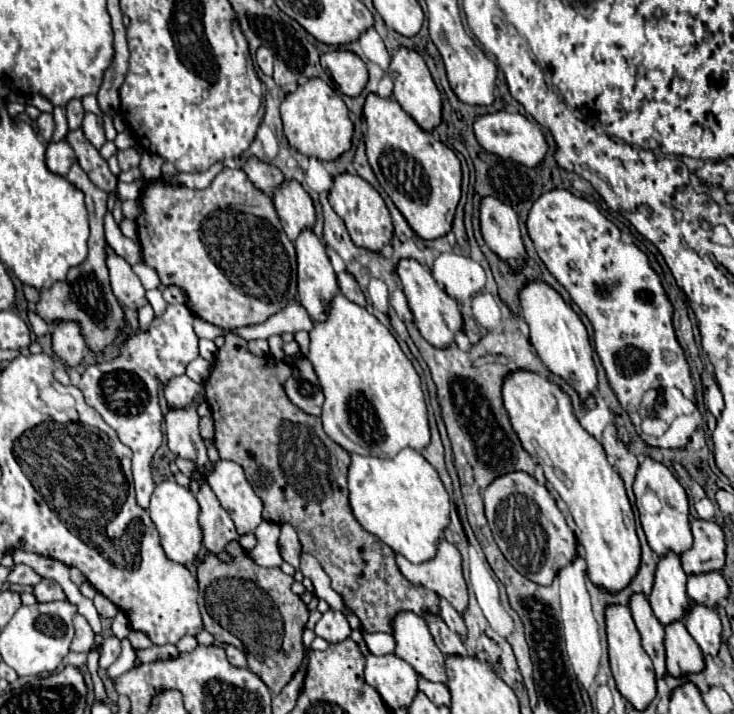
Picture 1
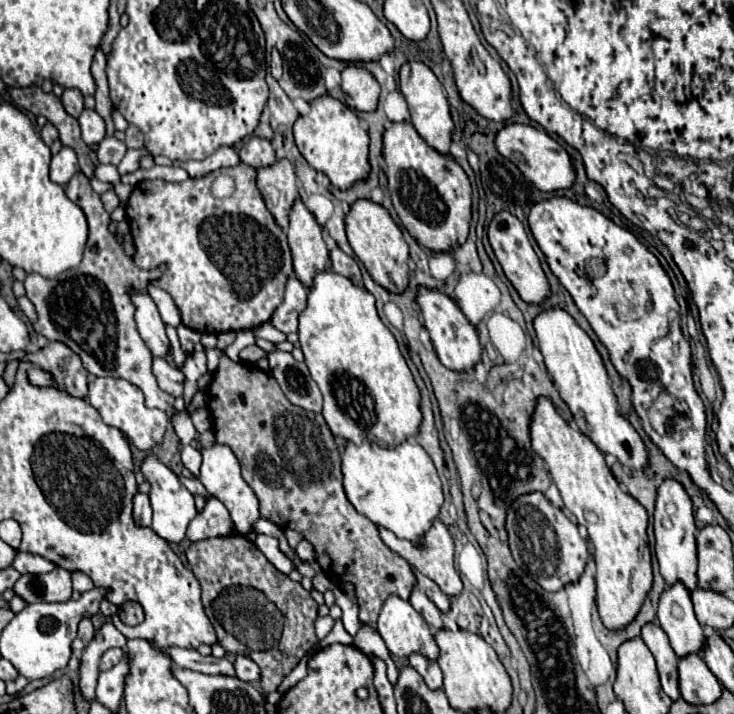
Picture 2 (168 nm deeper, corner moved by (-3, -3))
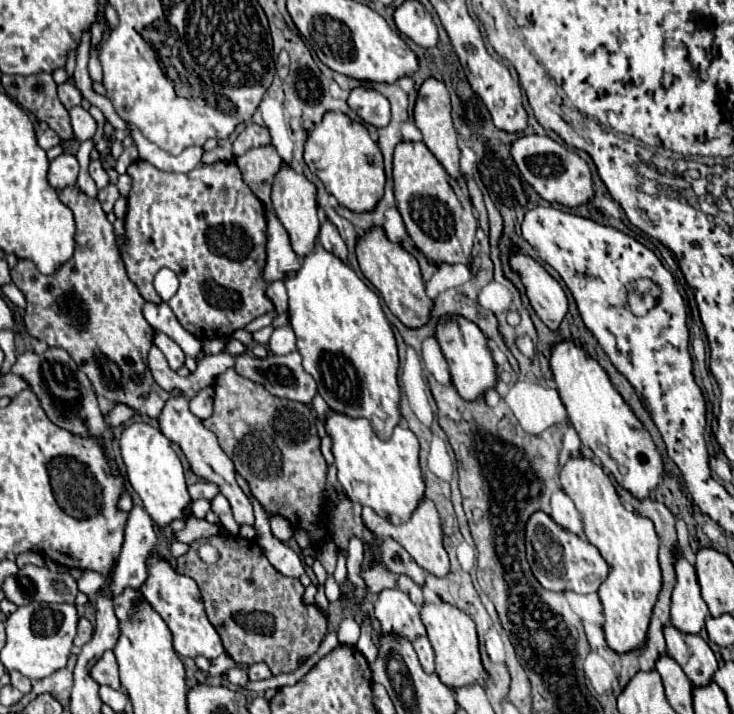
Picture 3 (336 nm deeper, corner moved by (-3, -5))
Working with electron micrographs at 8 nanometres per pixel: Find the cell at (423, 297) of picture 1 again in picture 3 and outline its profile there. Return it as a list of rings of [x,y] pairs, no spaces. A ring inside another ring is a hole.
[[[444,319],[436,327],[436,339],[448,361],[452,385],[456,387],[460,397],[464,397],[466,401],[476,401],[484,397],[488,389],[496,387],[496,363],[488,349],[488,339],[474,323],[466,319],[460,319],[460,323],[456,323],[454,319]]]

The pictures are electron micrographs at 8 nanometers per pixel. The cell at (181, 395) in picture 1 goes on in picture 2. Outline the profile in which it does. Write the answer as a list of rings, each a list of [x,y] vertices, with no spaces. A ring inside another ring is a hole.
[[[154,357],[152,373],[156,375],[162,391],[170,393],[172,397],[182,397],[182,393],[184,393],[184,373],[180,369],[170,367],[162,357]]]

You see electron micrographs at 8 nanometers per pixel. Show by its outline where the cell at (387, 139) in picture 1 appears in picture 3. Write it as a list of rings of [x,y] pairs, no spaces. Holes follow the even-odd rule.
[[[402,141],[394,151],[394,195],[398,203],[398,211],[404,219],[406,231],[412,237],[424,257],[434,263],[462,263],[472,265],[474,237],[478,229],[478,219],[474,225],[474,207],[464,201],[458,201],[456,191],[448,183],[450,177],[444,167],[436,161],[436,157],[428,151],[424,143]]]

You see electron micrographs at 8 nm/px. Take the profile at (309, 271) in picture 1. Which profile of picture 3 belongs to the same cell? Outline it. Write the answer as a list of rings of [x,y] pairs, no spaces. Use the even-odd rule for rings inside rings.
[[[282,163],[280,171],[276,173],[274,183],[272,183],[272,205],[274,205],[278,219],[282,221],[282,225],[286,227],[286,231],[290,235],[294,251],[300,257],[308,255],[312,251],[314,241],[320,231],[320,221],[316,215],[316,187],[314,187],[314,183],[310,183],[302,173],[296,173],[288,163]]]

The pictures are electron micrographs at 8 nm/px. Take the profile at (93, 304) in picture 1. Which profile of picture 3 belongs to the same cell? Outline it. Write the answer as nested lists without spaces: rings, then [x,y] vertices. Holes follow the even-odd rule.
[[[64,187],[58,197],[74,215],[74,255],[52,275],[42,275],[32,261],[24,259],[18,259],[10,269],[12,283],[26,297],[26,331],[50,347],[68,351],[78,369],[92,381],[96,393],[110,403],[124,403],[146,417],[158,415],[170,393],[160,389],[148,371],[146,357],[154,329],[142,315],[142,295],[126,275],[114,227],[106,219],[100,201],[80,193],[78,187]],[[116,365],[120,371],[116,371]]]

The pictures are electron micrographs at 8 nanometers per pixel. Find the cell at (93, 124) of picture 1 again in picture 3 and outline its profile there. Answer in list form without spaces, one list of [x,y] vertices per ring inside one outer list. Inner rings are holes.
[[[78,105],[78,107],[72,107],[68,113],[70,113],[70,123],[72,123],[72,129],[74,129],[74,135],[78,141],[86,141],[86,139],[94,137],[96,121],[92,119],[92,115],[86,109],[82,109]]]

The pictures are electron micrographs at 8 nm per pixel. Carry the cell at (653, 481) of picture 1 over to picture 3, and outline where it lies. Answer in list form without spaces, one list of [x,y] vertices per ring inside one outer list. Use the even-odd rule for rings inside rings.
[[[678,553],[676,587],[672,593],[672,625],[682,633],[698,635],[708,617],[708,605],[700,597],[694,567]]]

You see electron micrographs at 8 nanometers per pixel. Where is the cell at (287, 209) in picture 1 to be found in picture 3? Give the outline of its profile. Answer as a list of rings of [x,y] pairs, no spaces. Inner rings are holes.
[[[272,145],[248,149],[248,153],[244,153],[242,157],[236,159],[236,165],[242,171],[244,183],[262,201],[262,205],[266,209],[270,209],[272,207],[270,187],[272,187],[274,175],[278,173],[278,169],[282,165],[282,157],[276,153],[276,149]]]

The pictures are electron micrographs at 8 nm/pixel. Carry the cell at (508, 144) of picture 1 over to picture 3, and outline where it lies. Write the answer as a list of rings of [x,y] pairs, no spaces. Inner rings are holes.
[[[540,135],[520,137],[512,145],[512,157],[514,157],[522,177],[534,187],[534,191],[542,199],[546,199],[550,203],[560,203],[564,207],[580,207],[594,197],[592,171],[590,171],[588,163],[578,153],[552,141],[550,137],[540,137]]]

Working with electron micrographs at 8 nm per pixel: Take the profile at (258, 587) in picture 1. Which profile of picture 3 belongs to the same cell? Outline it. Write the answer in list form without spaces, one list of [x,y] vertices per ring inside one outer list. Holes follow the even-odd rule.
[[[212,535],[212,537],[198,539],[190,543],[190,549],[186,555],[176,559],[176,571],[192,577],[198,583],[198,589],[202,593],[202,601],[206,607],[206,615],[214,625],[214,629],[218,631],[218,635],[222,637],[226,653],[238,665],[254,665],[264,661],[274,675],[290,673],[318,651],[326,635],[326,623],[328,623],[326,617],[314,605],[302,603],[302,593],[304,593],[302,583],[298,579],[284,577],[282,573],[278,573],[266,559],[266,555],[260,551],[256,541],[248,541],[234,535]],[[202,543],[210,543],[218,549],[220,559],[214,565],[206,565],[198,557],[198,547]]]

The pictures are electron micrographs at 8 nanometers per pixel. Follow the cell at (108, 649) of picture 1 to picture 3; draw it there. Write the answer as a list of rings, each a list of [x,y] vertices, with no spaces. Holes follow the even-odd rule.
[[[106,651],[106,653],[96,661],[96,665],[92,667],[90,675],[92,675],[92,679],[94,679],[98,685],[108,685],[108,687],[112,687],[112,689],[122,689],[120,679],[118,679],[118,665],[116,665],[116,659],[114,659],[114,653],[112,653],[112,651]]]

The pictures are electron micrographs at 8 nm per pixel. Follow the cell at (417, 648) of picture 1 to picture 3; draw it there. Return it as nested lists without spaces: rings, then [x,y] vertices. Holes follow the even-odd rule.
[[[384,589],[376,601],[376,619],[382,631],[396,631],[398,635],[414,641],[418,635],[426,635],[420,621],[420,609],[400,589]]]

